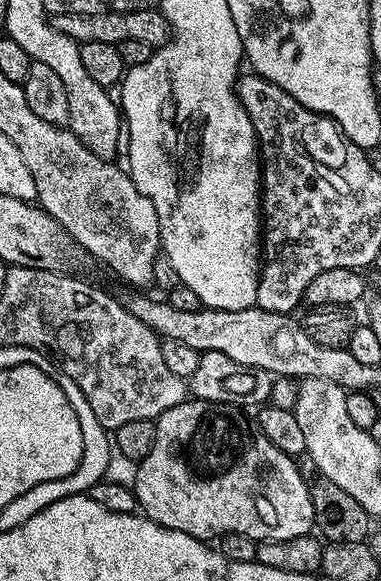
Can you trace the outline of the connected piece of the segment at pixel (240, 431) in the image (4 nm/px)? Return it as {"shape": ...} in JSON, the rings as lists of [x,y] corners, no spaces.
{"shape":[[[188,399],[177,407],[169,407],[169,411],[157,418],[153,451],[139,462],[133,486],[142,516],[200,539],[217,539],[226,533],[236,533],[249,535],[249,539],[258,543],[306,537],[315,529],[313,503],[307,481],[299,474],[296,458],[277,451],[253,424],[252,418],[250,421],[243,413],[246,412],[234,405]]]}

